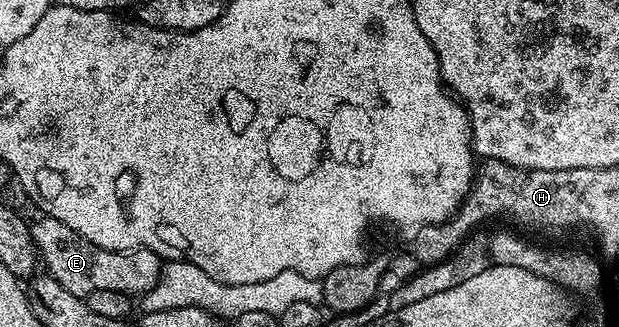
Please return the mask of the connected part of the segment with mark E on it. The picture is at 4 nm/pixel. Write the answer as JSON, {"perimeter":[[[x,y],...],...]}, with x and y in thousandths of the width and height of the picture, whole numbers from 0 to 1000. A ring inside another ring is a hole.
{"perimeter":[[[66,661],[61,670],[60,682],[57,676],[52,682],[50,700],[53,709],[53,740],[60,752],[65,798],[69,804],[76,835],[89,856],[95,856],[95,869],[102,881],[108,881],[108,893],[115,893],[121,905],[136,914],[147,893],[160,893],[166,881],[174,881],[179,893],[199,893],[210,905],[229,905],[250,881],[254,859],[257,859],[263,823],[260,780],[236,761],[205,768],[160,758],[153,746],[147,746],[147,734],[128,722],[128,709],[108,697],[108,685],[102,685],[102,673],[89,673],[78,661]]]}

